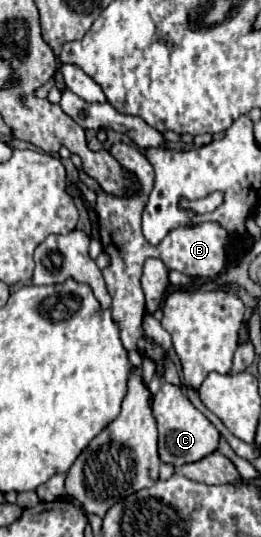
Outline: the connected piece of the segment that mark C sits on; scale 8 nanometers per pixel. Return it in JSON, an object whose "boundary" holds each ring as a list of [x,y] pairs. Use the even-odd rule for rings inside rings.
{"boundary":[[[164,381],[160,391],[154,397],[152,411],[154,411],[154,419],[158,423],[158,453],[160,453],[160,459],[164,463],[170,463],[176,469],[180,469],[184,463],[198,461],[198,459],[202,459],[202,457],[206,457],[206,455],[210,455],[212,451],[218,449],[220,433],[206,419],[206,415],[200,413],[190,403],[190,399],[182,393],[180,387]]]}

